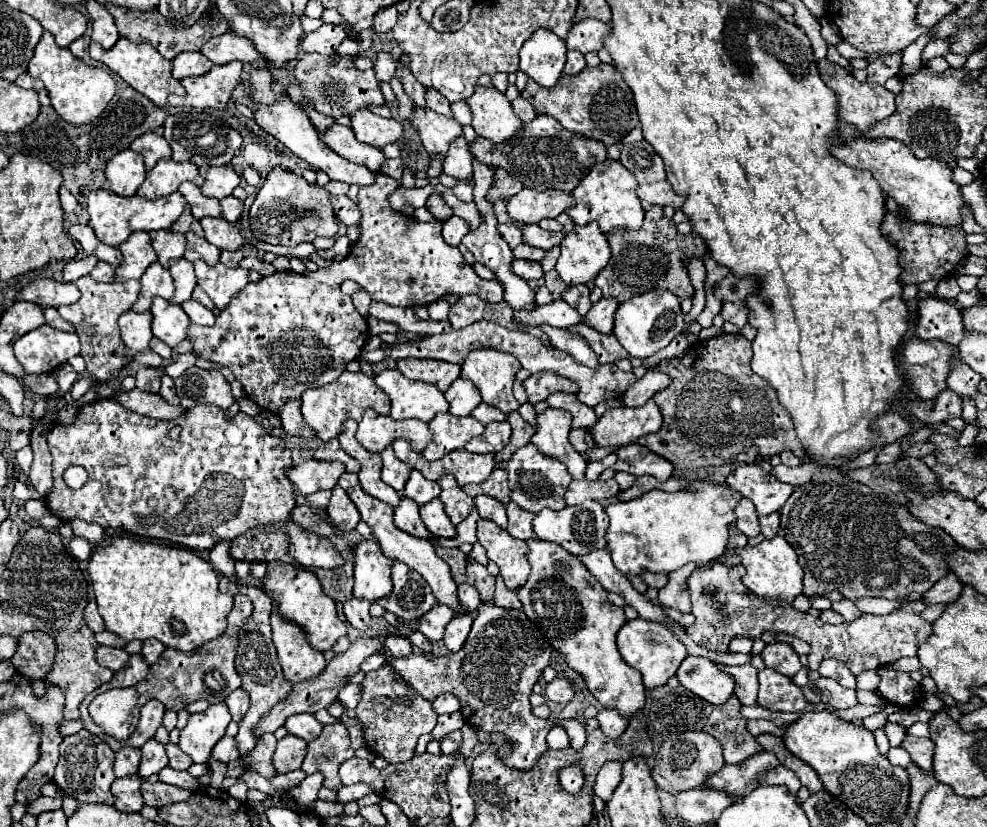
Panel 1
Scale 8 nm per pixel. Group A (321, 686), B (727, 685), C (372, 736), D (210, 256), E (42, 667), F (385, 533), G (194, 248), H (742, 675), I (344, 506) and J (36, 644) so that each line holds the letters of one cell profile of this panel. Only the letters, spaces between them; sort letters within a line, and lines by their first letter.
A
B
C
D G
E J
F
H
I

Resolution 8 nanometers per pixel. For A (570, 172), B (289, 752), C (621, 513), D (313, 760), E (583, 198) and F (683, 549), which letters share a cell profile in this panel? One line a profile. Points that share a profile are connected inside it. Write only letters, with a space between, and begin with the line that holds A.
A
B
C F
D
E

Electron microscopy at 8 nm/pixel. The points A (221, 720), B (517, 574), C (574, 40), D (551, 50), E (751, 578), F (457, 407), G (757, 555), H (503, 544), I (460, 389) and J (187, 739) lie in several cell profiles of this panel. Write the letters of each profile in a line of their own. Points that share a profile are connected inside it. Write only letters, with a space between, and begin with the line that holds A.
A J
B H
C
D
E G
F I

